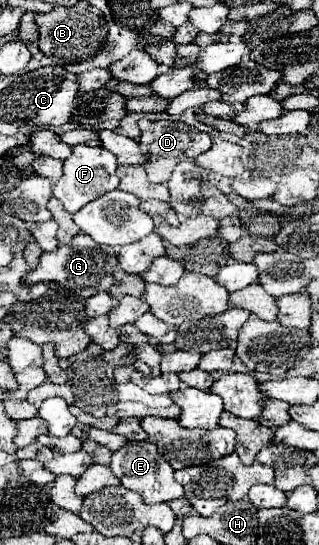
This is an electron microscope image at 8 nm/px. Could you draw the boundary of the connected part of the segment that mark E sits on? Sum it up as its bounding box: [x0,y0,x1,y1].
[110,442,184,504]

